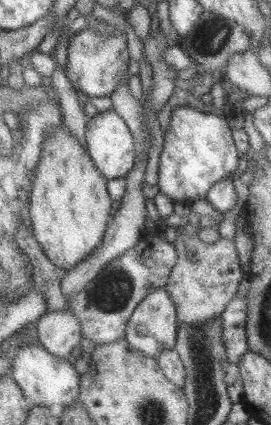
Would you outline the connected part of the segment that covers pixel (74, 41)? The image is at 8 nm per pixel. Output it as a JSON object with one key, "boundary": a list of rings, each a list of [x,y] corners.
{"boundary":[[[104,23],[102,31],[83,29],[75,33],[66,49],[66,64],[64,73],[73,88],[81,91],[86,97],[105,97],[113,93],[117,83],[126,83],[129,79],[127,72],[127,48],[125,35],[120,34],[113,26]]]}

